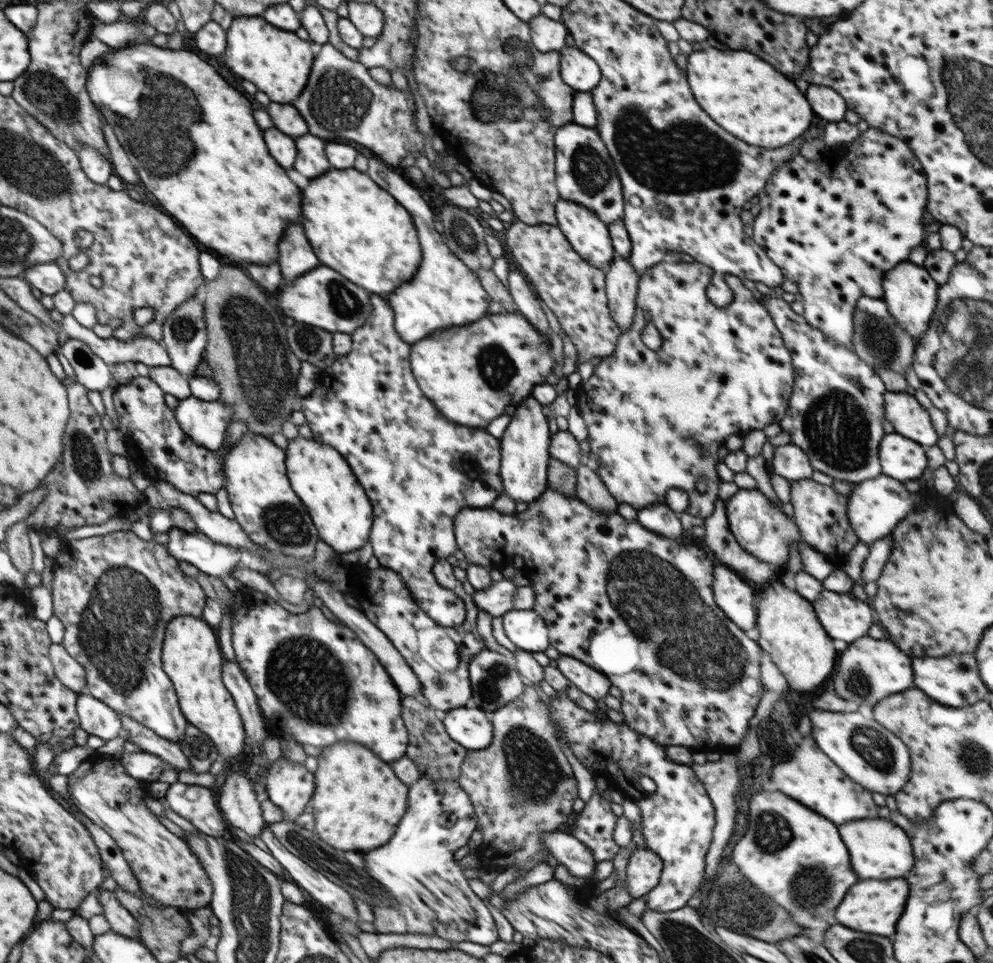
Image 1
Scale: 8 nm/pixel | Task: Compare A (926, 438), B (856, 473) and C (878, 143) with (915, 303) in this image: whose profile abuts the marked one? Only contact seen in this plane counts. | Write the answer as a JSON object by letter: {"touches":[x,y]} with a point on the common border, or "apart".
{"A":"apart","B":"apart","C":{"touches":[886,272]}}

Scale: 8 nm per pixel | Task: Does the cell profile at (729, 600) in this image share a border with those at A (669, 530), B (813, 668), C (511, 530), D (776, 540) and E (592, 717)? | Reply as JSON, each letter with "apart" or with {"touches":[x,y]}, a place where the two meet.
{"A":"apart","B":{"touches":[756,615]},"C":{"touches":[718,605]},"D":"apart","E":"apart"}

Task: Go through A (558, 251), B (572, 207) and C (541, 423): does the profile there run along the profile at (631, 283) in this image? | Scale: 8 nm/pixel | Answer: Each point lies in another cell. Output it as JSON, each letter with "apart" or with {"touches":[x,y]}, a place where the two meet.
{"A":{"touches":[607,304]},"B":{"touches":[610,262]},"C":"apart"}

